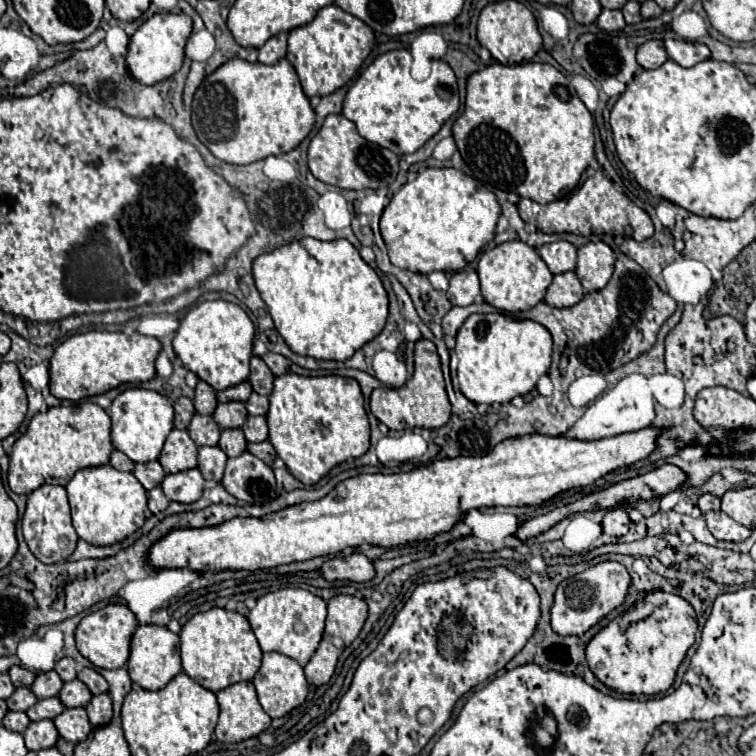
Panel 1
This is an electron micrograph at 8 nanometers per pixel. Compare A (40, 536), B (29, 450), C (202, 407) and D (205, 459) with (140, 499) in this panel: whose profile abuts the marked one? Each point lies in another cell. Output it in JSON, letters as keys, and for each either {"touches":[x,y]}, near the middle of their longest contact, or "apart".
{"A":{"touches":[70,513]},"B":{"touches":[85,467]},"C":"apart","D":"apart"}

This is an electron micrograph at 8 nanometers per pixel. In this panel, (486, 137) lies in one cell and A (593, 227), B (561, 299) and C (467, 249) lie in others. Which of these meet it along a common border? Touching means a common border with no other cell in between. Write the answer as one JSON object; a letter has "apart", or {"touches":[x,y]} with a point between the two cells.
{"A":{"touches":[559,198]},"B":"apart","C":{"touches":[484,184]}}

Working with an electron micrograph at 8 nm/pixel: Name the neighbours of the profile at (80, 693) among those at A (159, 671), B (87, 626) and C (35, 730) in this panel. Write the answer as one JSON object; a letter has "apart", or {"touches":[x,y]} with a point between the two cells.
{"A":"apart","B":"apart","C":"apart"}

